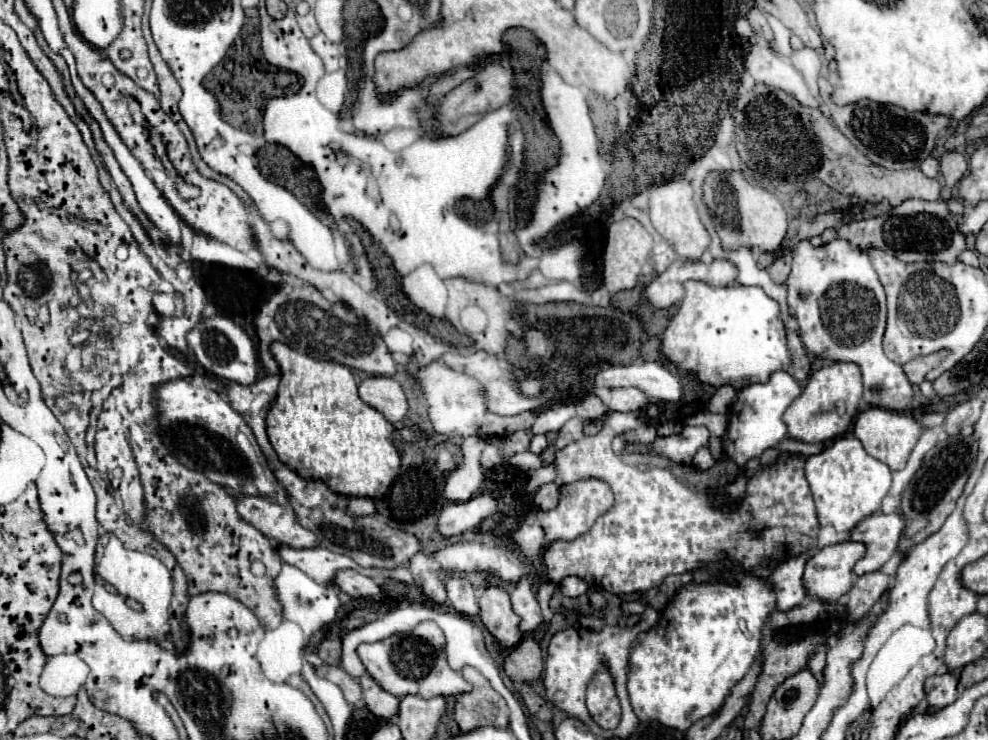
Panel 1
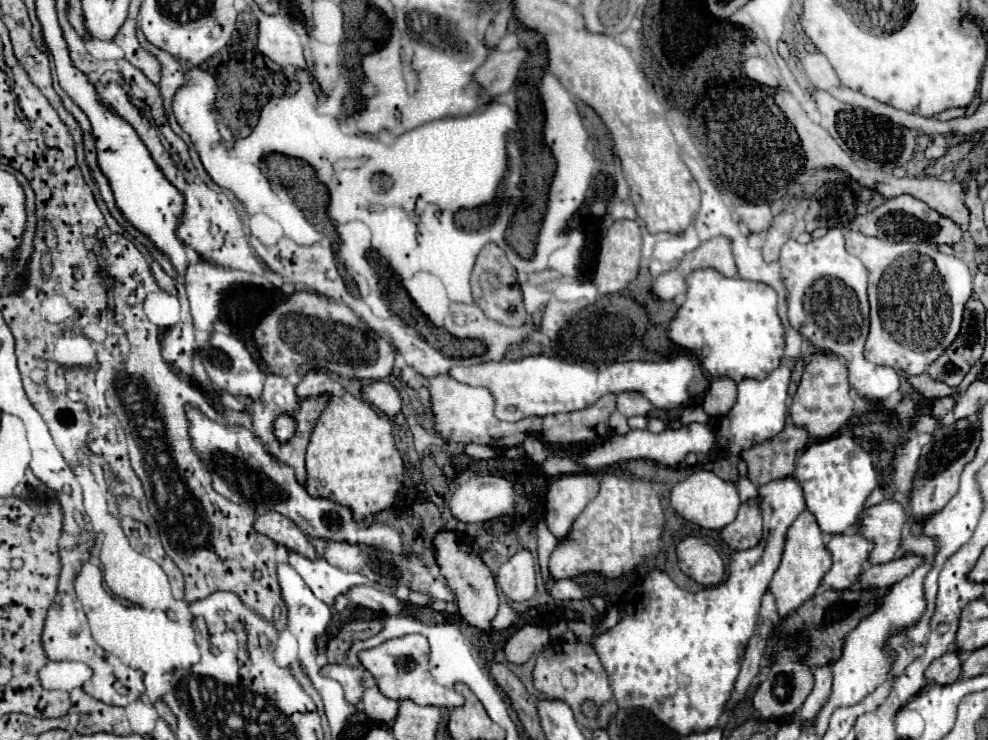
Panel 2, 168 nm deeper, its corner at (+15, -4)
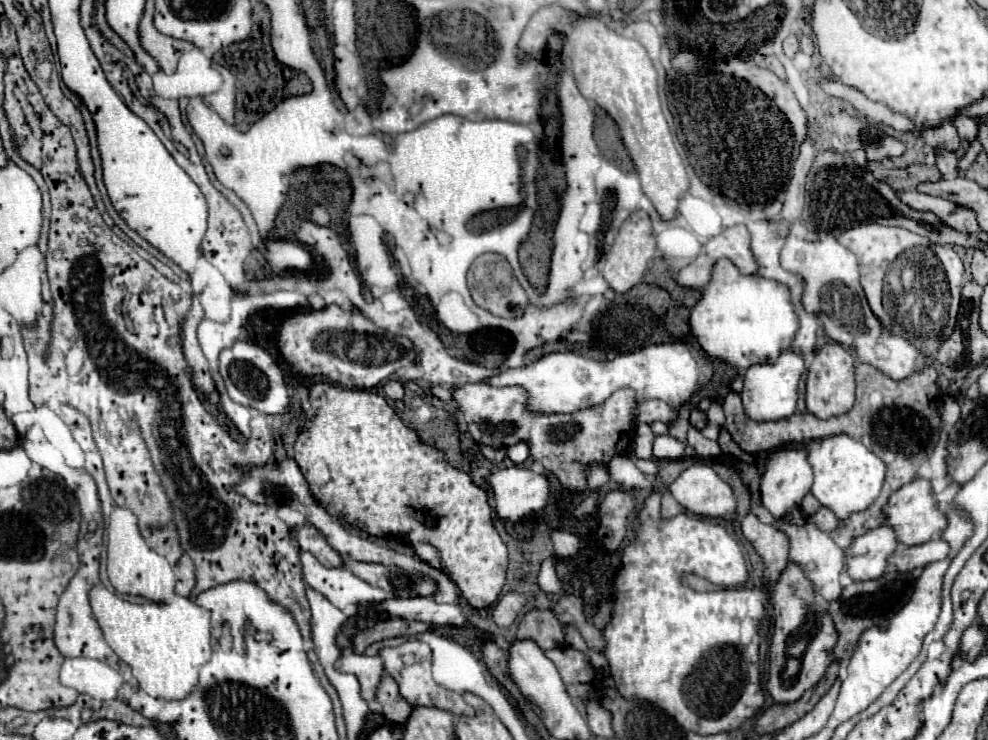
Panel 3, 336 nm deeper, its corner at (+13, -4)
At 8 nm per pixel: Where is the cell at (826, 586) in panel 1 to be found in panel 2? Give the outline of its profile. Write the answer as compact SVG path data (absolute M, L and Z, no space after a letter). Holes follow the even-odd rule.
M834 534L826 542L826 548L832 554L832 568L822 578L822 586L838 592L848 590L856 584L862 564L872 550L872 542L868 542L860 534Z

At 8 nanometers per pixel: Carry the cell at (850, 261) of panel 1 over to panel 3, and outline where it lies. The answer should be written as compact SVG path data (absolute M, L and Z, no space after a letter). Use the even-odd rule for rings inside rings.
M822 234L818 242L806 242L790 236L782 248L780 262L782 266L786 266L786 270L798 274L806 282L802 304L806 312L820 314L824 330L832 340L856 348L862 362L878 366L892 380L904 380L914 374L914 364L920 354L918 348L910 340L896 336L886 326L882 326L878 316L870 310L860 286L858 262L854 254L838 244L832 234Z

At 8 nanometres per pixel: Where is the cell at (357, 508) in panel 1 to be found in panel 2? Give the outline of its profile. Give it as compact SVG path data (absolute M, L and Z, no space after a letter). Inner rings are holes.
M186 404L184 408L186 420L188 420L188 434L190 444L194 452L202 458L206 470L212 476L212 488L226 496L228 500L244 506L252 506L256 512L280 512L282 516L290 518L296 526L300 526L302 532L326 540L346 540L346 542L360 542L360 544L374 544L384 546L384 550L396 550L404 552L402 538L396 530L384 524L368 524L362 526L354 520L352 510L348 506L342 506L338 502L332 502L328 498L314 498L302 488L290 466L280 464L274 460L260 440L244 426L238 424L222 424L206 414L202 414L198 408Z

